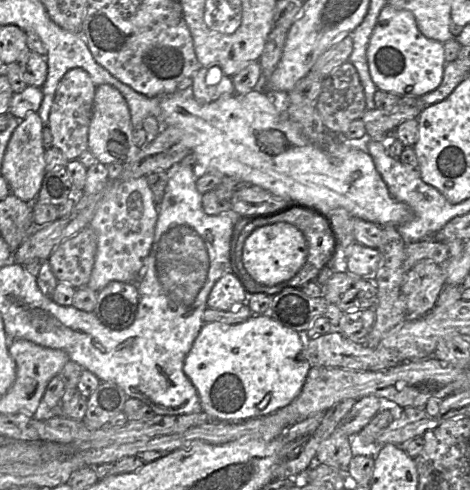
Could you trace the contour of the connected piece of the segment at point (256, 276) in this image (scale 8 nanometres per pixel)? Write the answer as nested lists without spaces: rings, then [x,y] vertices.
[[[279,222],[257,228],[246,239],[242,263],[246,274],[261,286],[274,286],[294,277],[307,257],[307,242],[294,225]]]

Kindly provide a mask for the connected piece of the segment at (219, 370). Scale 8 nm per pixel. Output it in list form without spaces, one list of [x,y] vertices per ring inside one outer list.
[[[255,314],[239,324],[205,323],[184,360],[183,372],[196,388],[202,411],[220,422],[264,417],[290,405],[300,394],[311,365],[299,334],[269,314]]]

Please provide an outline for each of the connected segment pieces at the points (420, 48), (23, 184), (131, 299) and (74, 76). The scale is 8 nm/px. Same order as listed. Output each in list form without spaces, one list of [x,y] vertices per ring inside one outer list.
[[[386,4],[381,10],[378,22],[370,38],[367,50],[370,74],[378,89],[401,97],[422,97],[434,91],[442,82],[446,65],[444,44],[427,38],[419,29],[411,11]]]
[[[37,112],[28,114],[14,130],[2,162],[1,175],[7,181],[10,192],[25,202],[34,202],[46,174],[45,148],[43,146],[43,123]]]
[[[112,281],[97,292],[96,304],[92,312],[107,328],[123,330],[133,323],[138,300],[138,285]]]
[[[82,68],[69,70],[57,87],[47,127],[52,133],[53,147],[60,149],[68,161],[78,159],[88,149],[88,134],[96,90],[97,86],[92,81],[90,75]]]

